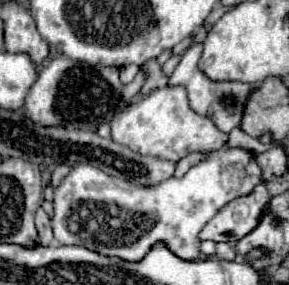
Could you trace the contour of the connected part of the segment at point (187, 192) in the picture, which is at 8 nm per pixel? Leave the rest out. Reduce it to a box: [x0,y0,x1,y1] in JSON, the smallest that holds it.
[52,148,260,260]

